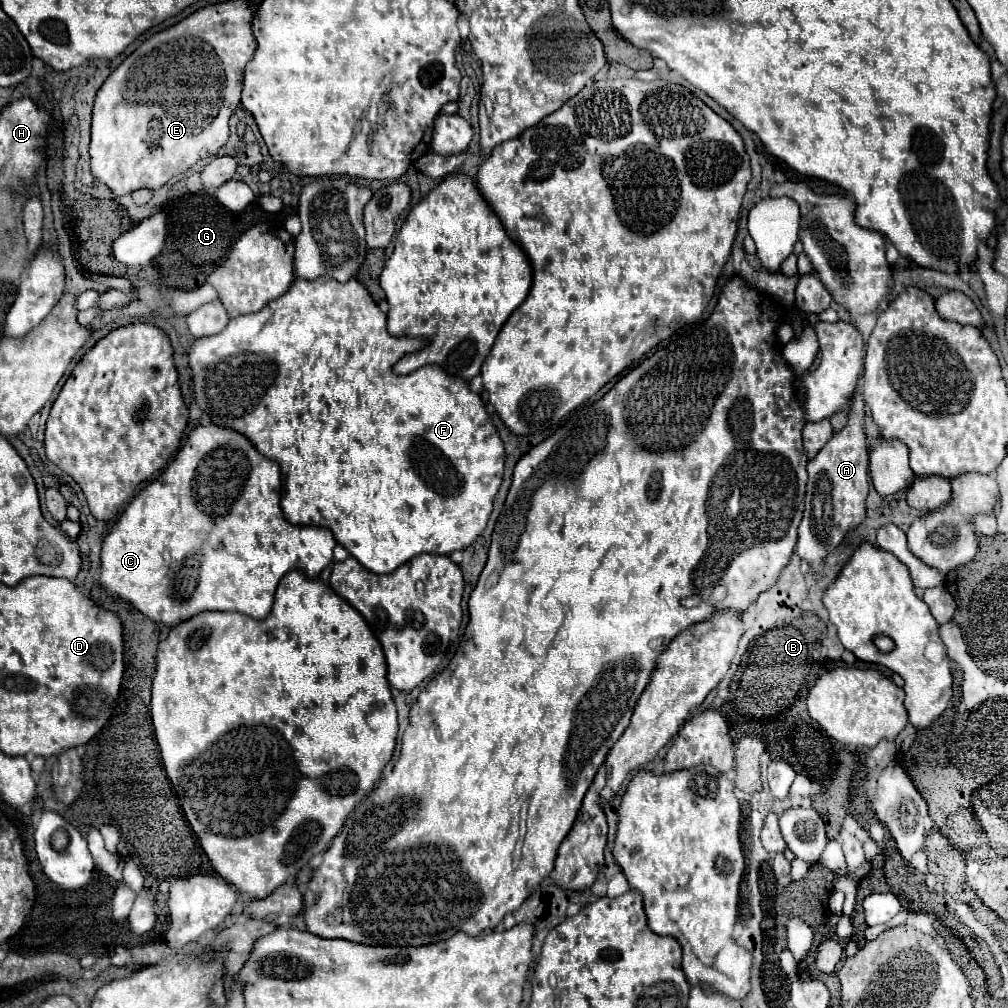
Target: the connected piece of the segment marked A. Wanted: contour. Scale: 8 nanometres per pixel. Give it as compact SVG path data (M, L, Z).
M860 392L852 394L848 404L848 422L846 426L836 432L824 448L808 462L808 482L806 482L806 498L804 498L804 518L798 528L798 556L806 560L816 572L822 568L822 562L828 552L832 552L844 538L844 534L858 526L866 516L866 496L868 496L868 446L866 446L866 434L864 434L864 400Z

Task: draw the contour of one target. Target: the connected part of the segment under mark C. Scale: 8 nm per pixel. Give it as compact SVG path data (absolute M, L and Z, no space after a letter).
M214 424L208 426L198 426L190 432L186 444L182 450L176 454L174 462L166 466L166 470L160 474L160 478L152 480L124 510L120 520L114 524L112 532L104 538L102 542L102 552L100 552L100 584L120 596L122 600L130 602L138 612L142 612L146 618L164 624L164 626L178 626L180 622L186 622L202 612L208 610L230 610L230 612L242 612L246 616L252 616L256 620L264 620L270 614L272 602L274 602L274 592L280 582L280 578L286 572L300 570L308 578L316 578L330 562L332 562L332 550L336 546L334 536L326 528L314 528L314 526L294 526L284 520L282 510L280 510L280 468L276 462L266 460L258 450L238 432L228 430L228 428L218 428Z

